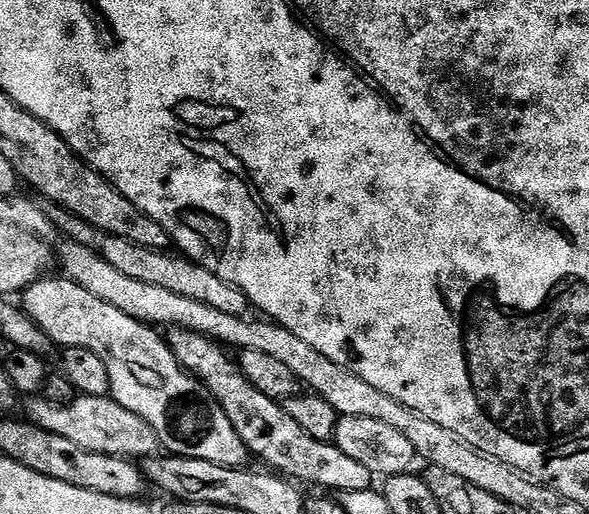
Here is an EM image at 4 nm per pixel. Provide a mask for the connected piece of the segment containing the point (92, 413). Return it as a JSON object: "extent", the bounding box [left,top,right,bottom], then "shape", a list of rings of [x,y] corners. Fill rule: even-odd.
{"extent":[26,395,161,459],"shape":[[[31,395],[26,398],[26,420],[41,427],[45,431],[53,431],[53,435],[61,435],[77,443],[77,447],[85,447],[85,451],[97,451],[101,455],[113,455],[128,459],[146,459],[160,452],[161,446],[157,435],[133,411],[125,411],[121,403],[111,396],[85,397],[76,396],[68,405],[54,405],[50,399],[42,395]]]}

